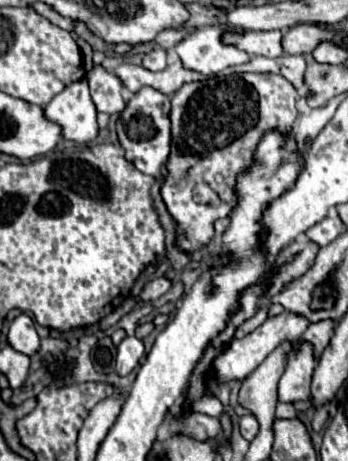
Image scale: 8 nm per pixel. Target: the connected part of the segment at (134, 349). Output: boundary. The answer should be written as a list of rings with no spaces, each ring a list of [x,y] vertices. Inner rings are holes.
[[[126,337],[118,345],[118,355],[116,355],[116,371],[120,375],[128,375],[138,363],[140,357],[144,355],[144,345],[136,337]]]

